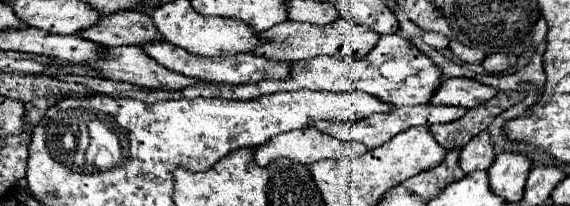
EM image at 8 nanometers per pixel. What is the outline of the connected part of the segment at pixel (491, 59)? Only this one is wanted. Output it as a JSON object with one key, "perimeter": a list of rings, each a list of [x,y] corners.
{"perimeter":[[[494,53],[494,55],[488,55],[484,61],[482,61],[482,67],[486,73],[502,73],[504,69],[508,69],[510,65],[516,63],[516,57],[512,55],[502,55],[502,53]]]}

